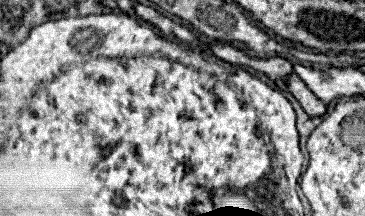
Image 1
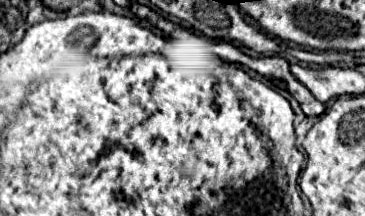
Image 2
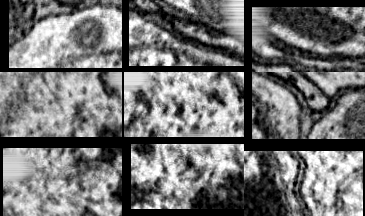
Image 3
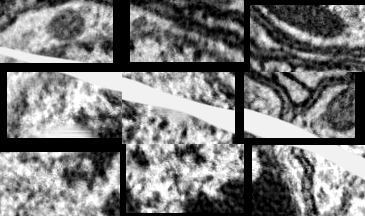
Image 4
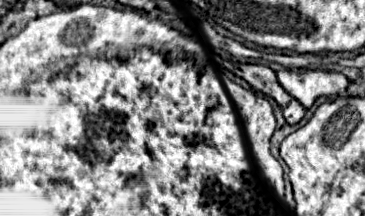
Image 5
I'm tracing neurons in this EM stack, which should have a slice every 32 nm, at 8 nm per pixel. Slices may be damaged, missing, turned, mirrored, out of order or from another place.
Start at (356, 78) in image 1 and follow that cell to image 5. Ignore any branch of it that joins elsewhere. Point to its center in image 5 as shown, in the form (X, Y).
(308, 86)

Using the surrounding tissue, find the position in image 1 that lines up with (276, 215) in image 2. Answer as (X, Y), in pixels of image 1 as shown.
(276, 215)

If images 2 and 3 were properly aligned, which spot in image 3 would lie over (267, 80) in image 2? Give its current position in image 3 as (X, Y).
(275, 75)

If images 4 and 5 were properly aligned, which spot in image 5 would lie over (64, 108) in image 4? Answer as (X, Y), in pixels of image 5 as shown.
(70, 100)

